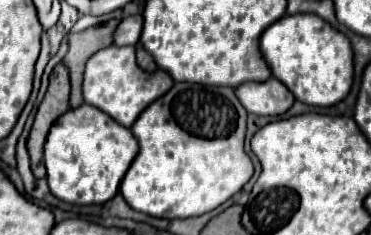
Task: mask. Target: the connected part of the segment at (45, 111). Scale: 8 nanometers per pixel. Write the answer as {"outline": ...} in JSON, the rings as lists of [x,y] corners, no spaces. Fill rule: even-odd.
{"outline":[[[58,63],[50,75],[50,85],[48,91],[38,107],[30,137],[28,137],[28,153],[32,159],[32,173],[36,177],[46,177],[46,169],[42,163],[42,151],[44,151],[44,141],[46,135],[52,127],[52,123],[66,113],[68,107],[68,97],[70,97],[70,79],[68,79],[68,69],[64,63]]]}

